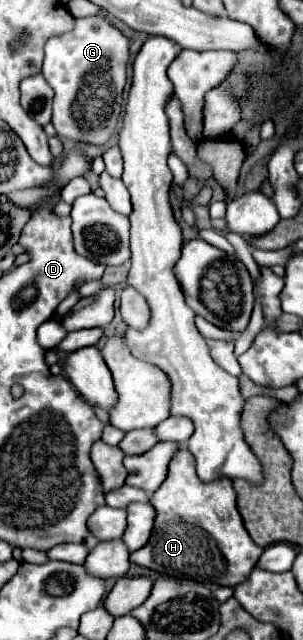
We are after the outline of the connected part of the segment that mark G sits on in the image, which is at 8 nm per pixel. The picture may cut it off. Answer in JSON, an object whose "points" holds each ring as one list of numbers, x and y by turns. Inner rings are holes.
{"points":[[100,17,76,19,72,31,48,39,42,73,56,93,52,123,58,137,98,147,110,145,122,123,122,93,130,59,128,47,130,41]]}

